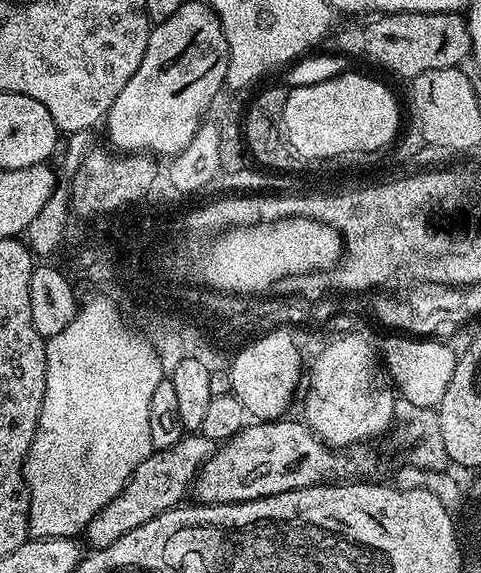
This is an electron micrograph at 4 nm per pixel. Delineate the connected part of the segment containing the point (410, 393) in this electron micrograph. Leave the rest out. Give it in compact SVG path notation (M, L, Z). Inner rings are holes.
M404 334L388 337L380 346L380 352L385 371L399 395L418 407L431 410L439 407L454 374L456 354L445 341L436 338L415 338Z

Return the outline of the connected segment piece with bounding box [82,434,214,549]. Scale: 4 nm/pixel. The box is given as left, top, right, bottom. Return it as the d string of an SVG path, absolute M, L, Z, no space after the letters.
M186 434L181 440L174 442L174 446L152 451L128 479L124 489L105 508L98 510L94 518L90 518L82 533L86 544L88 539L87 547L94 549L110 546L110 542L122 538L122 534L127 534L129 530L138 530L138 526L150 522L150 518L158 518L158 514L177 507L187 492L189 495L200 468L210 459L213 451L213 441L199 434Z

